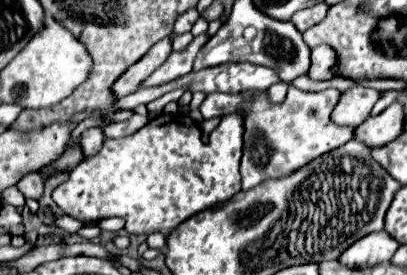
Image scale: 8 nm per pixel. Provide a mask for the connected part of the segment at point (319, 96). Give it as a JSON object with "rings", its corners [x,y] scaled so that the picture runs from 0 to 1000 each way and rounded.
{"rings":[[[708,302],[703,367],[693,382],[668,382],[663,367],[654,367],[644,331],[600,331],[590,345],[521,338],[506,345],[506,360],[496,367],[491,411],[501,418],[501,433],[516,433],[526,418],[604,404],[600,571],[590,593],[590,636],[595,695],[609,695],[654,651],[717,636],[717,622],[732,622],[801,549],[816,549],[865,505],[860,462],[830,462],[811,440],[811,411],[826,389],[835,345],[840,338],[830,324],[752,338]]]}

